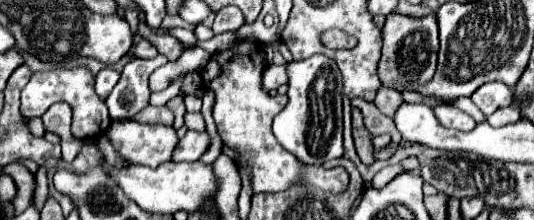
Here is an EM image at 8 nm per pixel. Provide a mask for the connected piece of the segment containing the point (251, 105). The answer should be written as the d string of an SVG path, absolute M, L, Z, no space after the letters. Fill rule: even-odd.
M244 40L234 42L226 52L214 54L202 72L204 86L216 92L212 116L218 126L218 134L222 142L238 154L240 168L246 170L252 184L252 192L258 194L286 190L300 182L304 186L320 188L322 192L342 194L350 182L348 172L344 168L324 170L316 164L304 164L276 142L272 134L272 118L286 106L286 96L266 94L260 86L262 72L264 64L260 58L258 44L250 44Z

